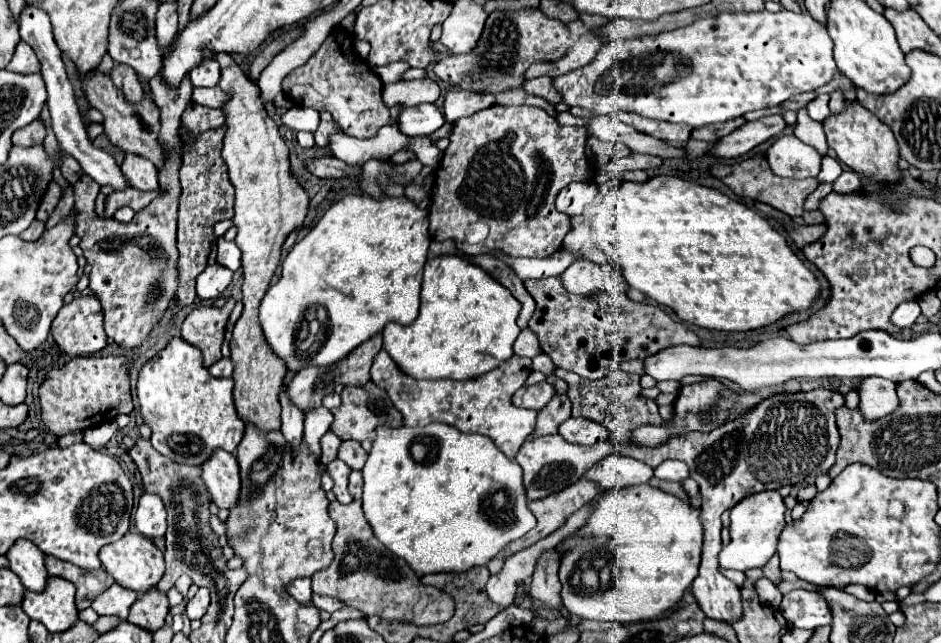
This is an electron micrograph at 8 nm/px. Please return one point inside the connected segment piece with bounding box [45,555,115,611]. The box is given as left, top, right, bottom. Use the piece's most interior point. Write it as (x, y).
(89, 584)

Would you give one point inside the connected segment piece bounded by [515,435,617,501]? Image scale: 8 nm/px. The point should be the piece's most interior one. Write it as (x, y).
(550, 463)

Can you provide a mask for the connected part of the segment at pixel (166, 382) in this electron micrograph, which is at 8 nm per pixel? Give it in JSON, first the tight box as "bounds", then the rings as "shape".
{"bounds":[137,337,245,465],"shape":[[[171,337],[171,341],[155,355],[151,357],[139,371],[137,377],[137,399],[139,399],[139,413],[145,425],[151,427],[151,443],[153,447],[173,459],[181,465],[201,465],[205,457],[213,449],[225,449],[235,451],[245,427],[241,425],[237,411],[233,409],[233,379],[217,379],[213,377],[207,367],[203,365],[203,355],[181,337]]]}

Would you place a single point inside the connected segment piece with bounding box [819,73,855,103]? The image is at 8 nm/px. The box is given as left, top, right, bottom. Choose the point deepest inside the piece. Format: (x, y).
(843, 83)

